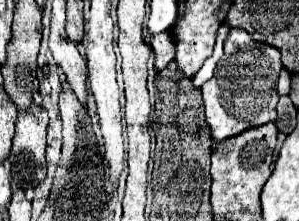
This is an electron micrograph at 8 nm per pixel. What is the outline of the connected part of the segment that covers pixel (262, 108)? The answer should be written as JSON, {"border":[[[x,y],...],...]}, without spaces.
{"border":[[[233,28],[225,40],[225,54],[209,82],[201,86],[205,120],[215,142],[223,142],[253,126],[275,122],[277,118],[277,78],[281,72],[281,52],[269,44],[255,42],[249,32]]]}

